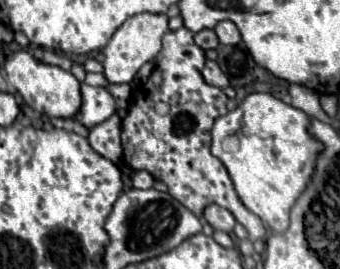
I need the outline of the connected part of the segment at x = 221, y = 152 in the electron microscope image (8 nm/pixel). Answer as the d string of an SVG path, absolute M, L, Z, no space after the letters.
M249 94L235 110L217 118L211 130L211 154L227 168L241 202L273 232L285 232L289 210L305 190L315 156L323 148L307 132L309 116L271 94Z

